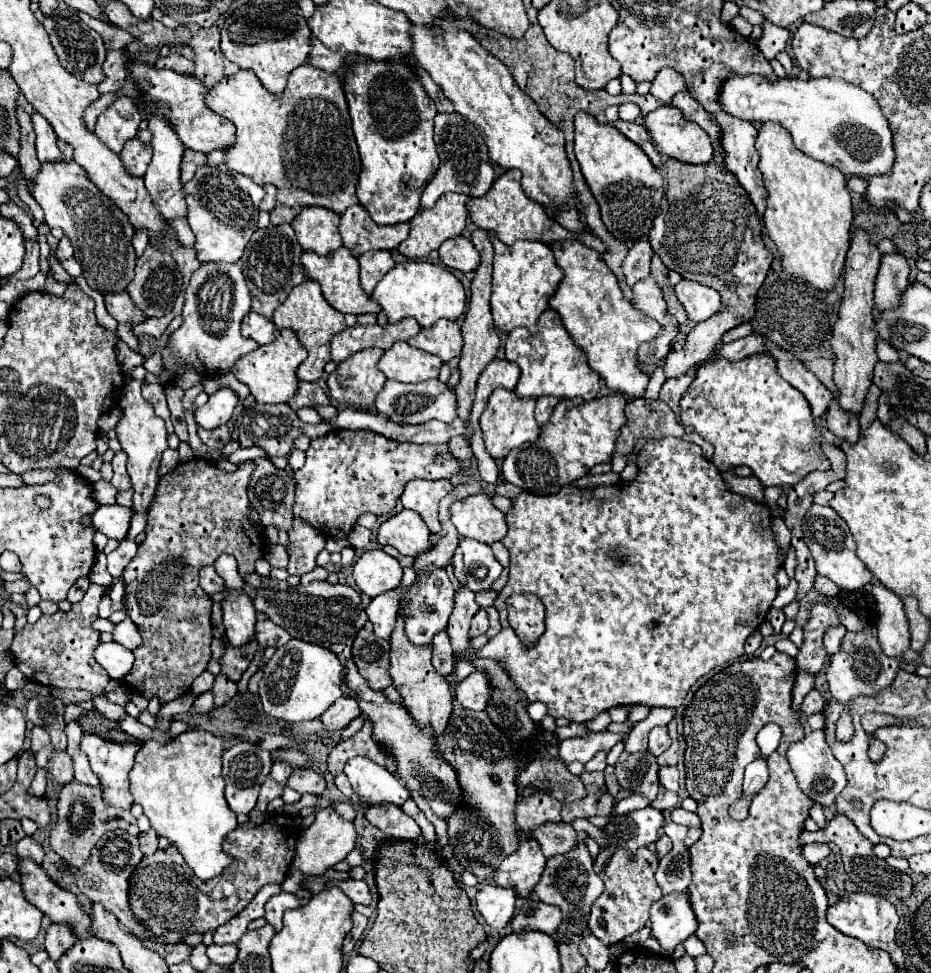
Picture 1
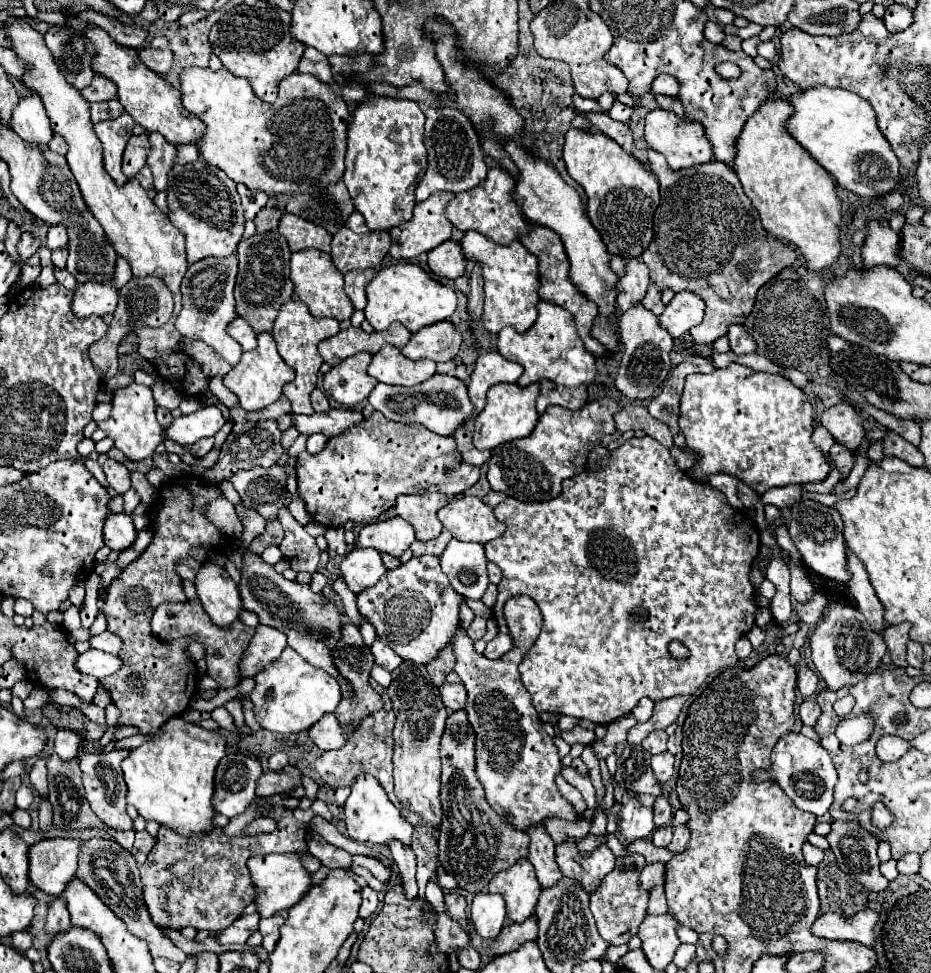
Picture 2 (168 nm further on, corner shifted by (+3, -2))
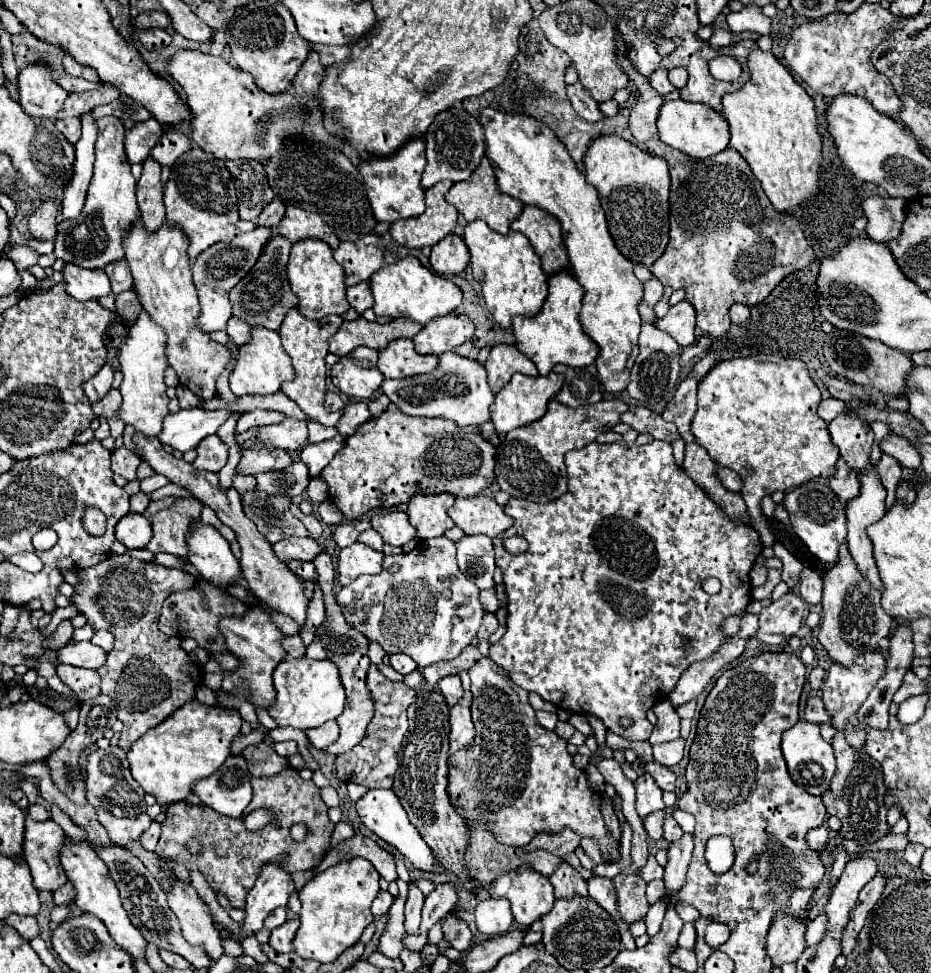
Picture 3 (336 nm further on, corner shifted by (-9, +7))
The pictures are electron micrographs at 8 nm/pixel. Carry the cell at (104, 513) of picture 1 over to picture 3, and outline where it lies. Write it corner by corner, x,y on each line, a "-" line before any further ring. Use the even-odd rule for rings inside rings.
126,514
116,524
116,540
120,540
126,548
144,548
152,538
150,520
144,514

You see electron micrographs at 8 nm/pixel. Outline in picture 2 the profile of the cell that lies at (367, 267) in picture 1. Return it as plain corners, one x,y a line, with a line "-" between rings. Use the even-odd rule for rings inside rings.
364,269
364,271
350,271
344,275
344,291
348,299
352,301
354,309
364,309
366,307
366,285
374,277
374,269

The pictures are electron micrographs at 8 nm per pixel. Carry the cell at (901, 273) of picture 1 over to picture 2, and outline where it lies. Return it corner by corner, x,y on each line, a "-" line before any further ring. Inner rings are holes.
870,219
866,225
866,239
862,247
864,267
874,265
898,265
900,251
900,235
884,221

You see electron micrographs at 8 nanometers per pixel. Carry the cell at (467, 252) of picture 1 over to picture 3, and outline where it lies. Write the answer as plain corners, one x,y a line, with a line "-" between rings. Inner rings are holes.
448,234
436,246
432,246
430,264
440,274
460,274
470,262
468,246
462,242
462,236

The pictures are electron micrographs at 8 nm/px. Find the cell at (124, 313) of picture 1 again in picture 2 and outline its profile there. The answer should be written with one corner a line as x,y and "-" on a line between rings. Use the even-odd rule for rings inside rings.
78,283
72,297
72,311
76,317
106,315
116,309
118,291
110,283

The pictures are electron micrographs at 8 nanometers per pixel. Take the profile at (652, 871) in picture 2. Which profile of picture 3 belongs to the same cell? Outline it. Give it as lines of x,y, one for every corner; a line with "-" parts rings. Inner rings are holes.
652,880
652,882
648,882
648,888
646,888
646,894
648,894
648,902
652,904
652,902
656,902
660,896
664,896
666,894
666,884
664,884
664,880

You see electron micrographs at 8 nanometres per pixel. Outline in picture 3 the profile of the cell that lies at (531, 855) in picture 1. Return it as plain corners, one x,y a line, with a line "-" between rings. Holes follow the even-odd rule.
522,864
516,870
500,874
490,886
490,896
506,898
512,904
512,914
520,926
530,926
542,918
554,904
554,888
546,876

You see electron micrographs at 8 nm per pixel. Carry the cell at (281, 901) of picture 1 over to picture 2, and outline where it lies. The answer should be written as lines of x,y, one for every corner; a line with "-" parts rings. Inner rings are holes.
274,915
274,917
268,917
268,919
262,919
260,921
260,933
264,937
262,941
262,947
272,953
276,943
278,943
278,937
280,937
280,927
284,925
284,917
282,915

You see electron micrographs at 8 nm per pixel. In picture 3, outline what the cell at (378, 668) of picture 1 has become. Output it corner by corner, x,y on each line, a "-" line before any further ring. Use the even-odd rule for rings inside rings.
324,552
320,554
316,560
312,560
312,564
316,566
318,570
318,580
320,580
320,586
324,590
324,604
326,604
326,616
330,620
330,628
324,632
322,636
322,644
326,648
326,658
336,662
336,666
340,668
340,678
342,678
342,684
344,684
344,690
346,690
346,708
344,712
336,718
338,724
340,724
340,738
336,744
324,748
326,752
330,754
342,754
342,752
348,752
352,750
366,734
366,728
374,716
374,698
368,690
368,684
366,684
366,674
368,674
368,666
370,666
370,658
368,658
368,638
364,638
364,634
360,634
354,626
350,626
344,618
344,614
340,612
340,606
334,602
334,592
332,592
332,586
334,584
334,564
332,564
332,558

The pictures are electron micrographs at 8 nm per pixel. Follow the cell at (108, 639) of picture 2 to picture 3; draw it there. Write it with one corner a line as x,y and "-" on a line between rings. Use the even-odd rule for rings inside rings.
96,630
94,638
90,640
92,644
98,644
100,648
104,648
106,652
110,652
114,648
114,634
110,630

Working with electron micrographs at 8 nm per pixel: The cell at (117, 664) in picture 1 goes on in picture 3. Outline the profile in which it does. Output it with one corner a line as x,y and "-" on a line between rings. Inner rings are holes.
76,642
74,646
64,646
58,652
58,660
62,664
72,664
78,668
92,668
92,670
98,670
100,666
104,666
106,656
108,654
92,642

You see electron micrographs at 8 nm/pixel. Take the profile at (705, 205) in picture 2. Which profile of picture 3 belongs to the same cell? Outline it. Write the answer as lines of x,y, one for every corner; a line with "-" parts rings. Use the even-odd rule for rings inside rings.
616,38
618,42
618,52
620,52
620,66
626,74
630,74
630,82
638,88
638,102
630,112
630,130
636,138
638,144
644,142
646,150
664,158
670,166
670,242
664,250
664,254
652,264
650,272
664,284
674,290
680,286
686,290
686,300
690,300
696,308
696,326
704,330
710,336
722,336
728,332
732,326
728,308
732,304
746,304
746,306
756,306
762,302
774,286
788,276
792,270
806,268
808,264
814,262
814,250
810,242
806,240
804,232
800,230
798,222
794,216
780,214
772,208
770,200
766,198
760,182
752,174
750,166
746,160
734,150
726,148
724,152
710,156
706,160
694,160
686,156
680,150
672,150
672,146
664,144
658,138
658,128
656,128
656,116
662,106
662,96
652,90
650,82
628,62
626,58
626,46
622,38

